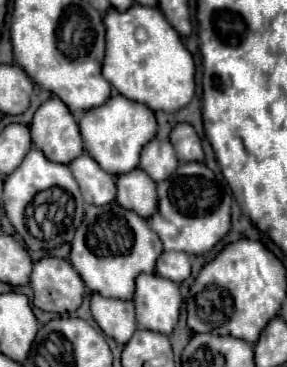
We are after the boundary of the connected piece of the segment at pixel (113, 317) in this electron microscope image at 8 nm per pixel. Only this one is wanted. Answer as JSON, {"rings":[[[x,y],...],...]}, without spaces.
{"rings":[[[100,293],[90,295],[90,311],[98,327],[112,337],[116,343],[124,345],[136,331],[136,317],[132,301],[118,301],[100,297]]]}

